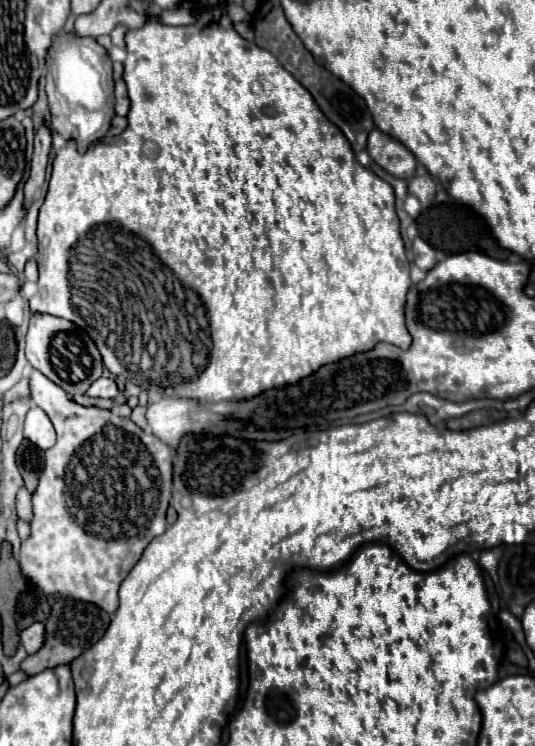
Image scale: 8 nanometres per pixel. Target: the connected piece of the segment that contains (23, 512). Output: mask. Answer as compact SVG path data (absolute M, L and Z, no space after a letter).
M22 487L18 491L18 497L16 497L16 509L18 509L18 517L24 519L24 521L30 521L32 519L32 503L30 503L30 491L26 487Z

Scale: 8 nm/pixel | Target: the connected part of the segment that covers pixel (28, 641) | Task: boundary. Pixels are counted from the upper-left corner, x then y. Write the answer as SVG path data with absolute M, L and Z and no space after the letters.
M34 623L26 631L22 631L22 645L28 655L34 655L36 651L40 651L40 647L44 645L44 639L46 639L46 627L42 623Z

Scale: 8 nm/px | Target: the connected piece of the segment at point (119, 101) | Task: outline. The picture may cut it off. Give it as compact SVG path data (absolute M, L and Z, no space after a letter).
M120 79L116 81L116 115L128 115L130 111L130 99L128 99L128 93L126 93L126 83Z

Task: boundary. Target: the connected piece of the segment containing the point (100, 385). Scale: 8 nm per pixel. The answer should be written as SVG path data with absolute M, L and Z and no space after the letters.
M100 377L96 379L90 389L86 391L88 397L104 397L104 399L114 399L118 395L118 387L114 383L114 379L106 379L106 377Z

